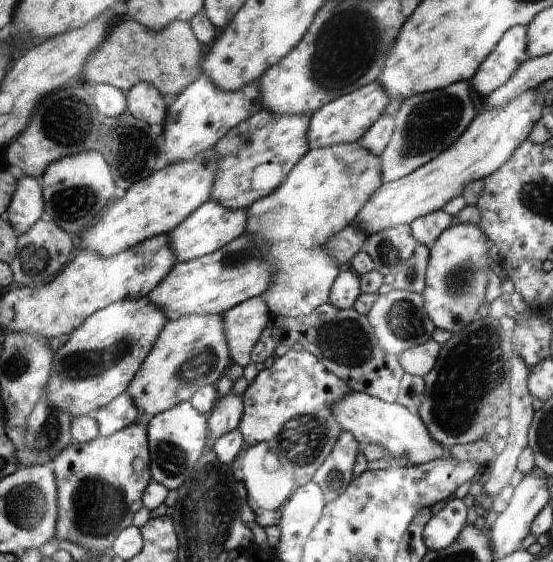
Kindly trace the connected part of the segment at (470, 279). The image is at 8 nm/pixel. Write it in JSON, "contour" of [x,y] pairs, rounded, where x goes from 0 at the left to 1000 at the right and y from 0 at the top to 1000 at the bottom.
{"contour":[[[823,397],[810,404],[801,416],[796,418],[794,429],[783,432],[779,441],[779,461],[774,466],[774,486],[769,514],[763,518],[767,525],[769,553],[776,553],[776,568],[794,585],[828,591],[844,564],[855,564],[855,557],[866,550],[866,539],[877,525],[877,507],[881,507],[881,489],[877,489],[877,457],[881,454],[881,425],[877,415],[870,411],[864,400],[855,397]]]}

